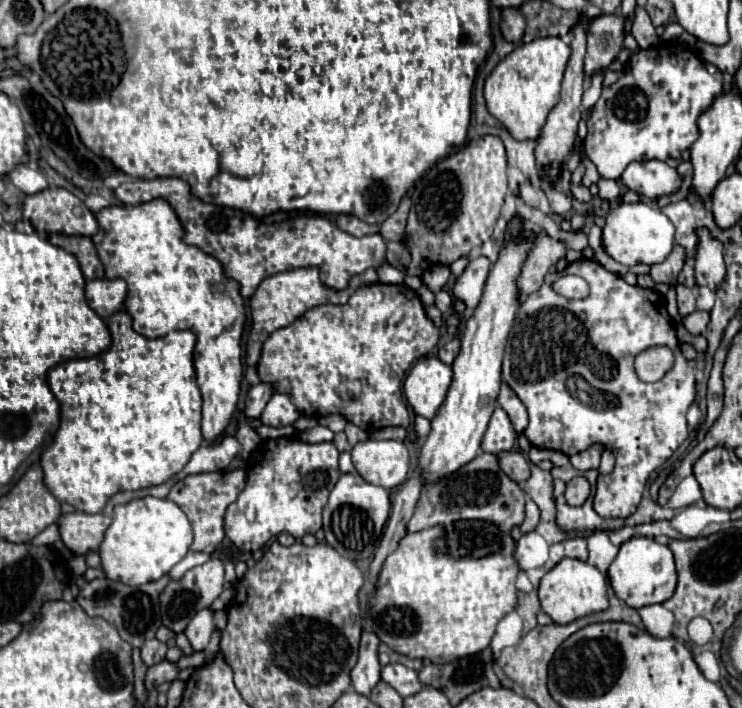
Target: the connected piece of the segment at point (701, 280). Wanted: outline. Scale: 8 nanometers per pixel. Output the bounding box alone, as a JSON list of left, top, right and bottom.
[695,228,725,290]

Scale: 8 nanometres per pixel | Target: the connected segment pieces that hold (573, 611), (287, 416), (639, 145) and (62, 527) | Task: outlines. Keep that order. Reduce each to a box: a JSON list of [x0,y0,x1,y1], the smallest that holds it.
[[537,558,609,624],[261,394,299,428],[585,44,723,180],[57,512,111,554]]

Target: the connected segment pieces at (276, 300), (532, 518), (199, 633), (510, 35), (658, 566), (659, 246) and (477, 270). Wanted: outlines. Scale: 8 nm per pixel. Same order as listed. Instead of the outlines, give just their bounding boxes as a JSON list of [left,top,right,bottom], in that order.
[[247,268,377,360],[519,500,539,534],[185,608,213,652],[501,8,525,42],[607,536,677,608],[603,202,675,266],[453,256,491,308]]

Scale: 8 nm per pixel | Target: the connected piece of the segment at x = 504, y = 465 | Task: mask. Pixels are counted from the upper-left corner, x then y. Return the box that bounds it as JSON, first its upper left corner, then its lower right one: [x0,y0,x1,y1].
[497,450,529,484]

